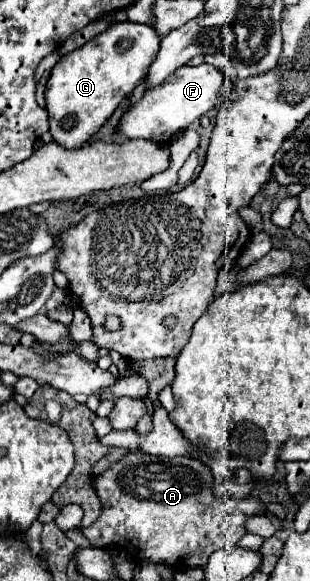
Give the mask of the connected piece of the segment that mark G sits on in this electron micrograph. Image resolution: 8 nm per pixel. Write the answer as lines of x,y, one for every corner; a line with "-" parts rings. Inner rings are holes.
113,23
107,31
93,37
83,47
65,55
51,71
45,89
49,129
53,139
65,149
77,149
95,135
119,103
133,93
147,77
149,65
159,51
159,35
151,25
141,23

